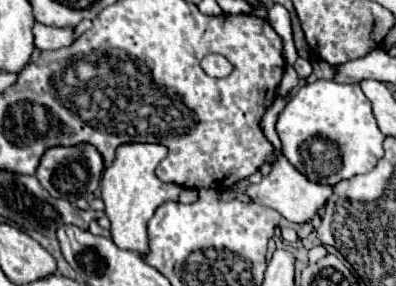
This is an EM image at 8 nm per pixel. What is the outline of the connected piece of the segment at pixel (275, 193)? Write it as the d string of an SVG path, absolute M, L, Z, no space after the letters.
M285 157L277 159L277 163L271 167L271 173L267 177L263 177L261 183L249 185L247 181L241 181L241 183L233 185L233 189L247 193L259 205L279 211L291 223L307 223L313 215L317 215L317 211L325 205L325 201L333 193L333 185L323 185L323 183L315 183L315 181L307 179L303 173L295 171L295 167L291 167L291 163L287 163Z

